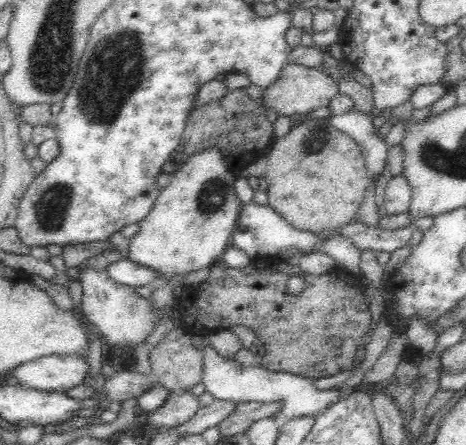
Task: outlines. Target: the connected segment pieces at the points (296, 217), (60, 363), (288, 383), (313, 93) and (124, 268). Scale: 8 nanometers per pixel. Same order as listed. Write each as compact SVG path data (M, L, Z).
M327 120L297 124L266 151L265 179L268 204L298 230L316 235L338 232L348 226L362 206L369 182L367 164L358 143Z
M46 356L15 366L12 379L22 387L46 392L64 393L85 382L87 363L82 357Z
M209 345L204 348L203 354L203 382L205 390L210 392L214 398L232 403L258 402L258 403L280 403L276 414L272 419L278 424L284 424L287 420L300 417L318 416L328 407L337 403L348 393L347 389L320 390L315 387L315 381L291 372L272 372L262 367L259 362L251 367L243 367L240 362L232 357L220 357Z
M289 62L278 72L278 78L270 86L262 88L262 106L278 116L308 114L312 110L328 106L328 102L338 93L338 85L328 73Z
M127 258L111 263L106 270L108 277L112 278L117 284L130 286L134 289L140 286L156 285L159 276L151 272L150 268L135 264Z

